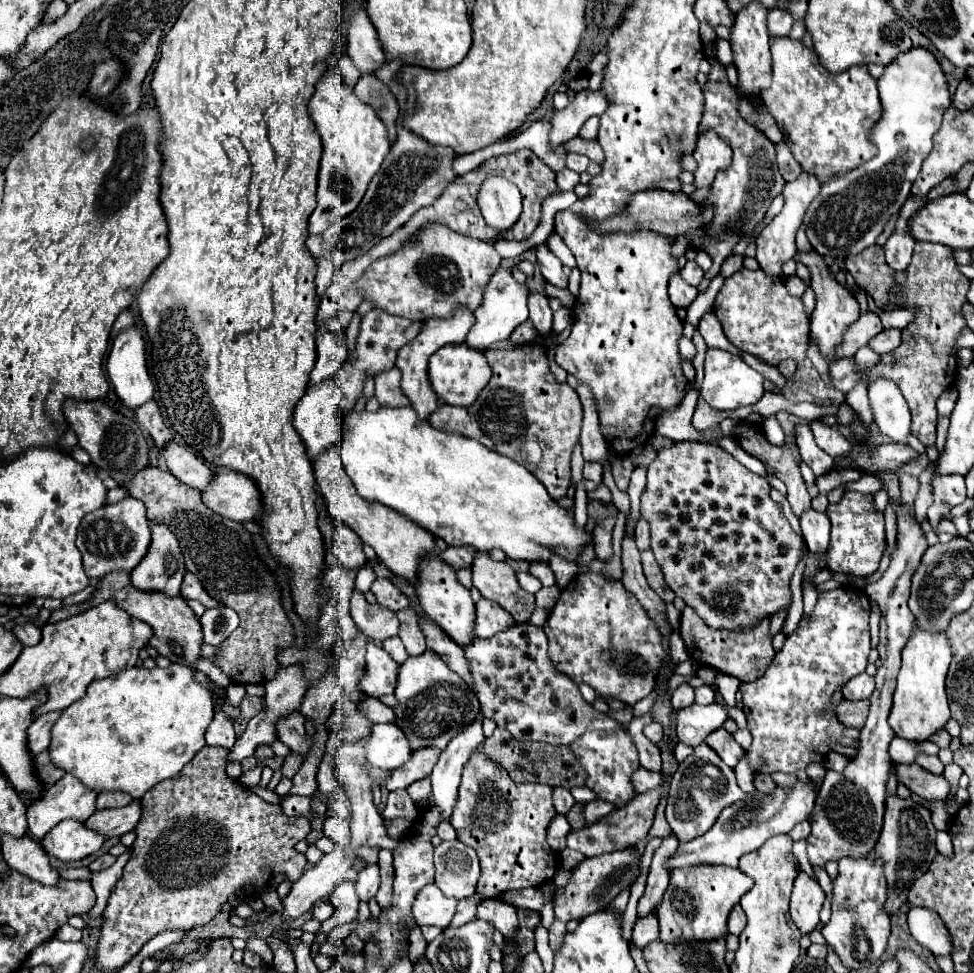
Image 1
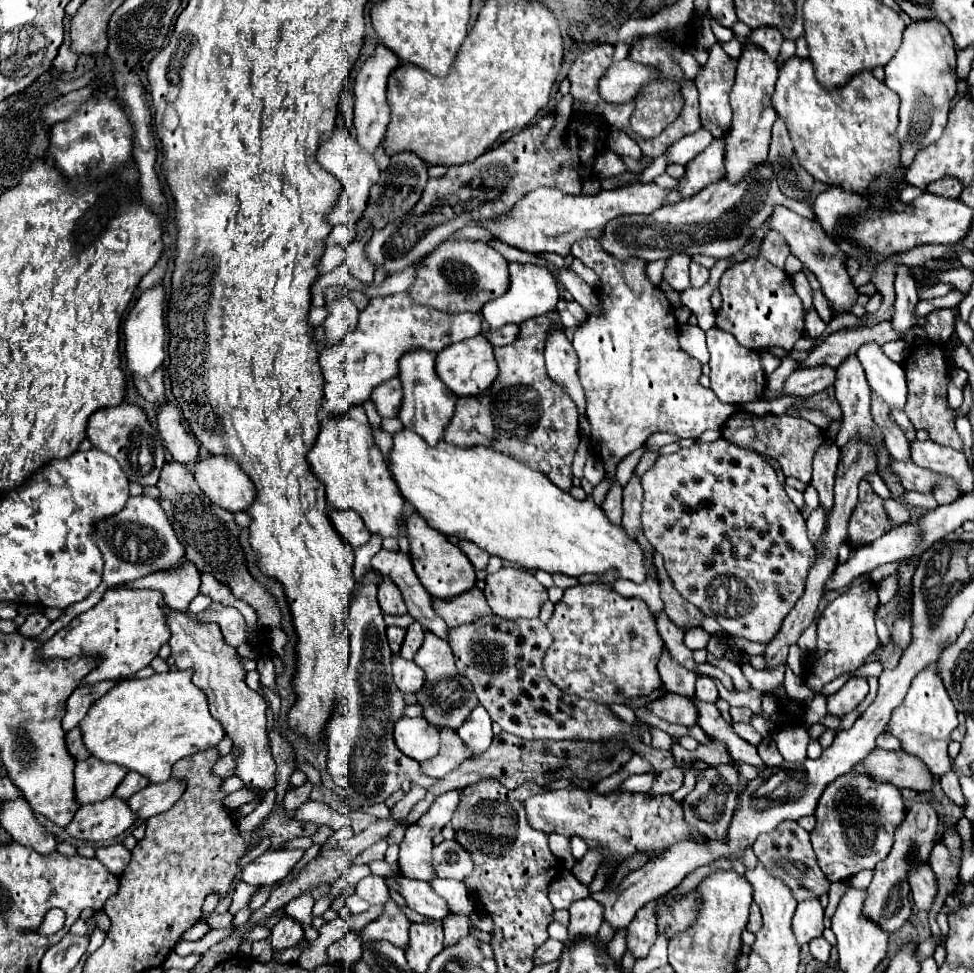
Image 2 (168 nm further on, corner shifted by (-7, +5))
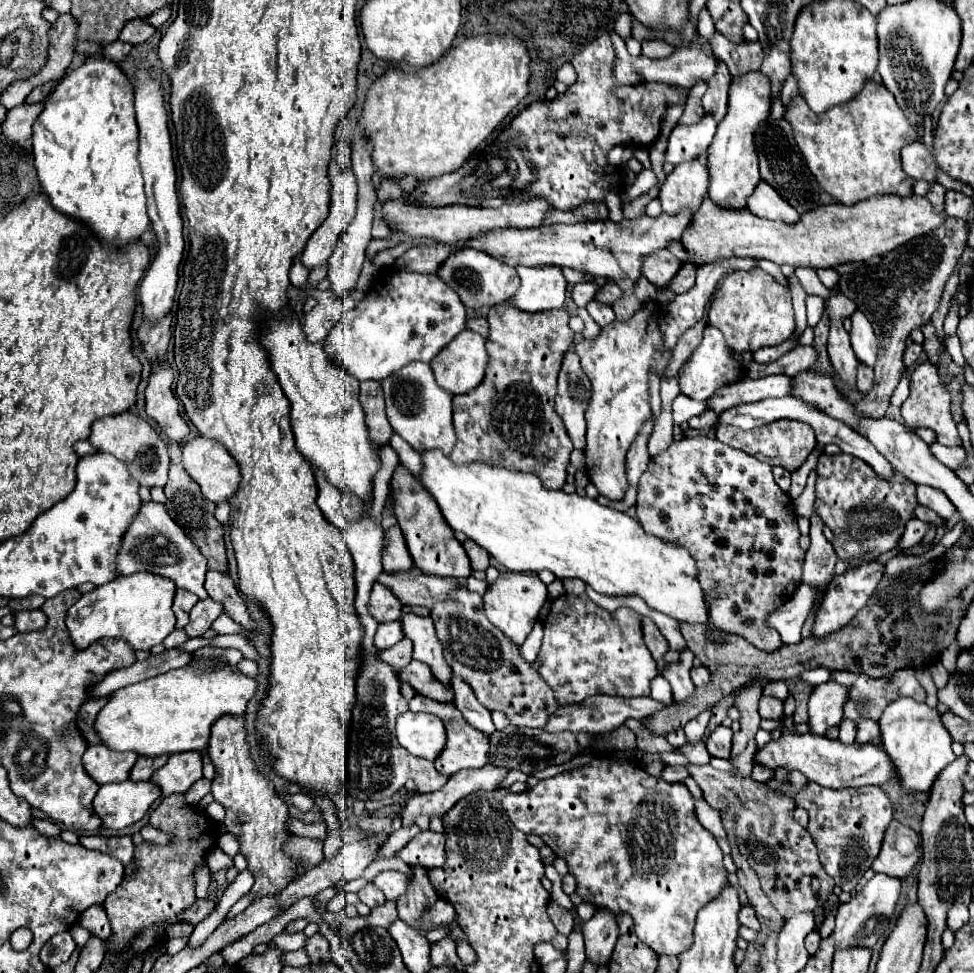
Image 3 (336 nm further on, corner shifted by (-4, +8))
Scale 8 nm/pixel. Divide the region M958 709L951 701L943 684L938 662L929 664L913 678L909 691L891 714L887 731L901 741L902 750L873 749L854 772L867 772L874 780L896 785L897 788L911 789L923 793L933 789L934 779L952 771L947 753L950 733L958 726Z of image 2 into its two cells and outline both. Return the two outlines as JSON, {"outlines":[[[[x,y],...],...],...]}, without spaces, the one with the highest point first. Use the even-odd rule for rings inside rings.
{"outlines":[[[[934,662],[913,678],[905,700],[891,714],[887,731],[901,741],[903,751],[917,756],[937,779],[953,770],[947,748],[952,741],[950,733],[958,726],[957,713],[943,684],[938,662]]],[[[873,749],[854,772],[867,772],[874,780],[896,785],[897,788],[911,789],[923,793],[931,791],[934,784],[934,775],[926,765],[903,750]]]]}

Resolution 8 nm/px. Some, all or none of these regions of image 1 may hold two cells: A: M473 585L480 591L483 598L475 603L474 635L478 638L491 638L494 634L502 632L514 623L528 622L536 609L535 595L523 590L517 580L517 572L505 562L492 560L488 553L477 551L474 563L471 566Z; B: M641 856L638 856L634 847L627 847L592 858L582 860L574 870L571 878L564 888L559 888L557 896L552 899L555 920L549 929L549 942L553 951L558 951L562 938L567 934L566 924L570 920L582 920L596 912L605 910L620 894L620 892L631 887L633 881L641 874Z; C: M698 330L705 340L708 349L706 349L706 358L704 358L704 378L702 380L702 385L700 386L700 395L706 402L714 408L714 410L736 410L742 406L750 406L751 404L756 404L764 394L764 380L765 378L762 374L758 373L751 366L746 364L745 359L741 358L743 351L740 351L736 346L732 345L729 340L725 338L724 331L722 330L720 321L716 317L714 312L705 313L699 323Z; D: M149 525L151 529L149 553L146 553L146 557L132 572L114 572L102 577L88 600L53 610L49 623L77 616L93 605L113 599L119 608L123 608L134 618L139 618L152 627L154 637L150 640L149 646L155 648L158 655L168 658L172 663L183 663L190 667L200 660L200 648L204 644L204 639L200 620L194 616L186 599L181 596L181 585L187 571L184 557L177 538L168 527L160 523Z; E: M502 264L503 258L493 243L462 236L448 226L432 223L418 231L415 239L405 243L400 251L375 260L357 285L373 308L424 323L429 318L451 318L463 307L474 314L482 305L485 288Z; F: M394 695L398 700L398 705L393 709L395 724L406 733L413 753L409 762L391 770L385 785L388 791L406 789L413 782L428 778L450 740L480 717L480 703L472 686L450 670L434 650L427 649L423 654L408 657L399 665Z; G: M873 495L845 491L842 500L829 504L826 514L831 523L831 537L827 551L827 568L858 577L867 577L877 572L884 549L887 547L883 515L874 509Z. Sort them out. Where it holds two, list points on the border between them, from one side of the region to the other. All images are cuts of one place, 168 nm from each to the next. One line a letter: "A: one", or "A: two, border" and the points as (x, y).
A: two, border (483, 598), (495, 601), (515, 622)
B: one
C: two, border (708, 347), (719, 347), (740, 355)
D: two, border (129, 572), (129, 582), (141, 592), (163, 592), (170, 597), (180, 595)
E: one
F: two, border (413, 751), (425, 746), (435, 746), (440, 751)
G: one

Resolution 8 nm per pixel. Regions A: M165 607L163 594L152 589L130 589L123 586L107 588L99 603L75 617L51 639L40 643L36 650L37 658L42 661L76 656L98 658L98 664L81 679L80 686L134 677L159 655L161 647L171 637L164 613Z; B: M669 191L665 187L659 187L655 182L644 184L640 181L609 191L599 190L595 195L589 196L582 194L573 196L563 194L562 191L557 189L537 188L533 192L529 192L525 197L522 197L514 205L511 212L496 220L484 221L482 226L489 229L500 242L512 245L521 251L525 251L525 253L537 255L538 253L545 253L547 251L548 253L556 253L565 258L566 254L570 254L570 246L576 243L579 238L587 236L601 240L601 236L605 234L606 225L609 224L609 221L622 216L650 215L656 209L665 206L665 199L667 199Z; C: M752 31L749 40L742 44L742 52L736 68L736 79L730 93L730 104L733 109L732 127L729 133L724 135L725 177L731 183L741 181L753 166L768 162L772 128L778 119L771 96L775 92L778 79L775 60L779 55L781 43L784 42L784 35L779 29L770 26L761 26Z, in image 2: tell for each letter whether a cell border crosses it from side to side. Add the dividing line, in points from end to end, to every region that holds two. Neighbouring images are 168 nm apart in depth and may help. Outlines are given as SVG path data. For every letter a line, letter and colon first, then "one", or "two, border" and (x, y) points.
A: one
B: one
C: two, border (748, 40), (760, 46), (775, 59)

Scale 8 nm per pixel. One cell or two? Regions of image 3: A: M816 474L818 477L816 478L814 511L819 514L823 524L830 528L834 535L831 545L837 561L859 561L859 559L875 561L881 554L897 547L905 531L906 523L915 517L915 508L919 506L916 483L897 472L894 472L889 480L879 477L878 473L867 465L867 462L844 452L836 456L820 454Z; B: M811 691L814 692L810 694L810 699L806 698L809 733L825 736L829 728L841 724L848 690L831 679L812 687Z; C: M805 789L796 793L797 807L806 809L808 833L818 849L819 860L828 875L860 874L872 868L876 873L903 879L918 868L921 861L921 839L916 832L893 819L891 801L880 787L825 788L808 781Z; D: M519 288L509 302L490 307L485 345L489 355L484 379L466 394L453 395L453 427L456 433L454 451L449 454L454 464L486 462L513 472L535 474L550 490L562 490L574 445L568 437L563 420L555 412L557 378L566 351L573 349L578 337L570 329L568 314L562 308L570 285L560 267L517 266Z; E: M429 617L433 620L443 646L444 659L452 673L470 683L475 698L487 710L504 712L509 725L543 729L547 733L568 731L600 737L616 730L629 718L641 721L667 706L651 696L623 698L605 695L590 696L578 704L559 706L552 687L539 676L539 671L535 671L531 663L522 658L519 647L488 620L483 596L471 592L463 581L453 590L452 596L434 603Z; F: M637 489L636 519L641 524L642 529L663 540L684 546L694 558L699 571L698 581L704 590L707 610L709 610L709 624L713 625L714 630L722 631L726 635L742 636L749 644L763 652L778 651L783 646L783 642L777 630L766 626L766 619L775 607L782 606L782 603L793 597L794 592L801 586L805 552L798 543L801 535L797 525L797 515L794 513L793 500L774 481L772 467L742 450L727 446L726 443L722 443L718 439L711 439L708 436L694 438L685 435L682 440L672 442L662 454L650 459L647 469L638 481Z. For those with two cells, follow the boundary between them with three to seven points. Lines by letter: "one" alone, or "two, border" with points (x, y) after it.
A: one
B: one
C: two, border (893, 819), (885, 828), (879, 852), (871, 863), (871, 867)
D: two, border (509, 303), (527, 312), (561, 308)
E: two, border (559, 707), (548, 717), (543, 728)
F: one

